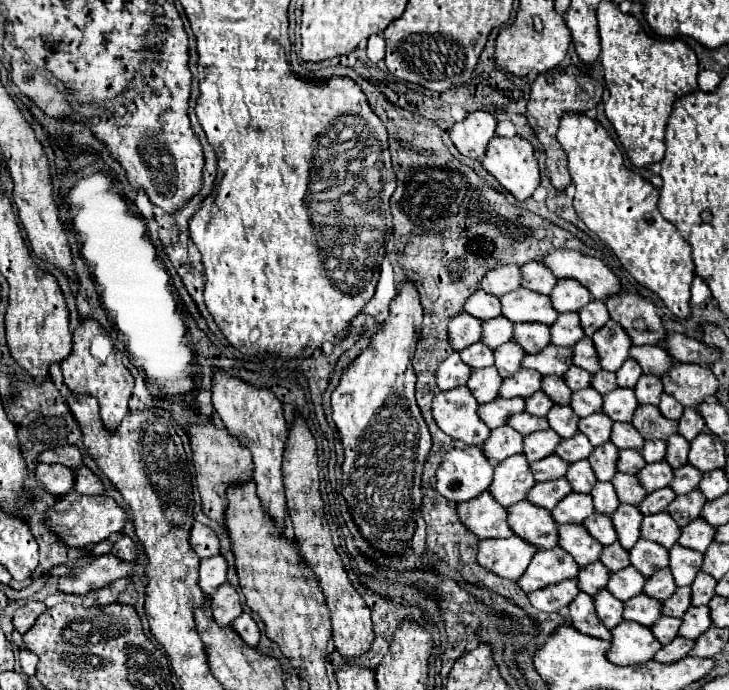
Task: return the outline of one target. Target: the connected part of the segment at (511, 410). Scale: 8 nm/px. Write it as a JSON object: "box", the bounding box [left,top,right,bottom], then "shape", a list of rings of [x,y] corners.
{"box":[478,398,524,430],"shape":[[[496,398],[488,404],[482,404],[478,406],[478,416],[482,418],[482,422],[492,430],[492,428],[498,428],[498,426],[504,426],[506,420],[512,416],[512,414],[518,414],[524,410],[524,400],[522,398]]]}

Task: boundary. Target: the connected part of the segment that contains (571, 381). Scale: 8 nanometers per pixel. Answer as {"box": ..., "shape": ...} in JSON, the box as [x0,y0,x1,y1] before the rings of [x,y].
{"box":[562,366,592,390],"shape":[[[570,366],[562,378],[570,390],[582,390],[582,388],[590,386],[590,376],[592,374],[588,374],[586,370],[582,370],[578,366]]]}

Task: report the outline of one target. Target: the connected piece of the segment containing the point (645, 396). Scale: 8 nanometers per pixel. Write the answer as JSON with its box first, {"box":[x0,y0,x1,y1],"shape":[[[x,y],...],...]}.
{"box":[634,374,662,406],"shape":[[[642,374],[638,384],[636,384],[636,388],[634,388],[634,394],[636,394],[638,404],[658,406],[658,400],[662,396],[662,382],[660,382],[660,378]]]}

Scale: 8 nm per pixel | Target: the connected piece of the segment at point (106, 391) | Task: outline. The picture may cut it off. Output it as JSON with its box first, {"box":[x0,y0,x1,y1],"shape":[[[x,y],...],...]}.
{"box":[60,320,134,432],"shape":[[[96,320],[82,322],[82,326],[78,326],[74,330],[72,354],[60,364],[60,368],[62,368],[64,384],[68,386],[68,390],[72,394],[88,394],[88,396],[98,398],[102,424],[106,424],[106,430],[114,432],[118,428],[118,424],[124,420],[124,416],[128,414],[128,400],[132,396],[134,378],[132,378],[130,370],[122,364],[123,355],[118,353],[109,335],[100,328],[102,326]]]}

